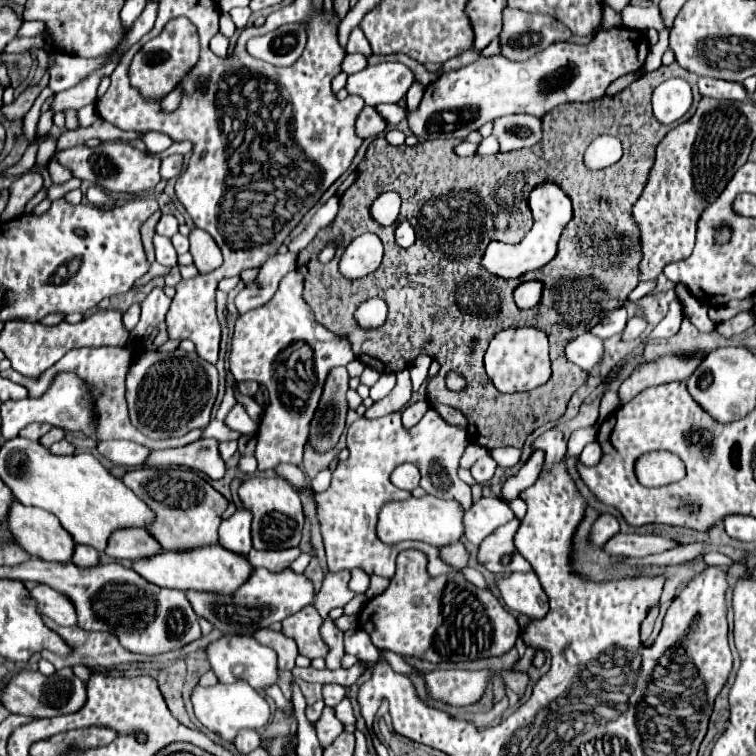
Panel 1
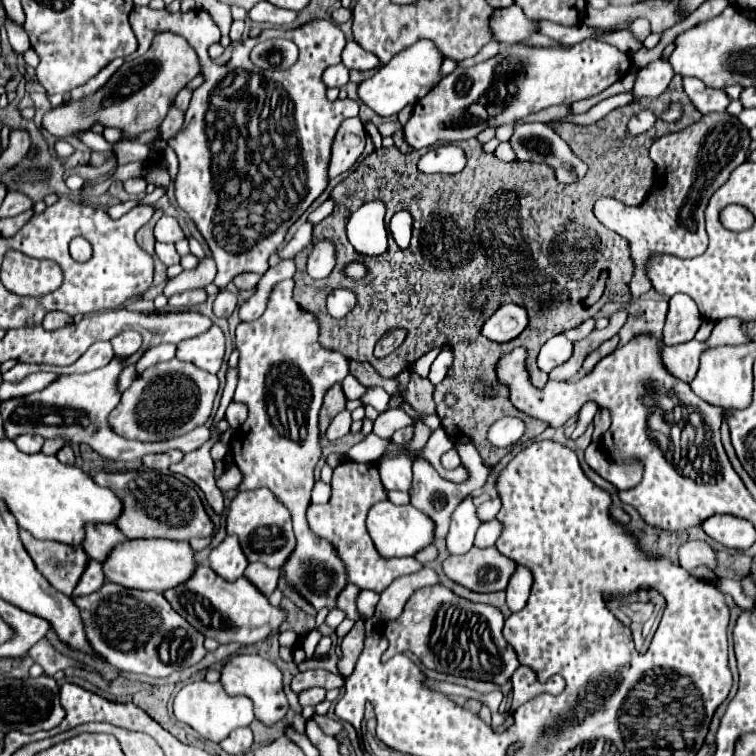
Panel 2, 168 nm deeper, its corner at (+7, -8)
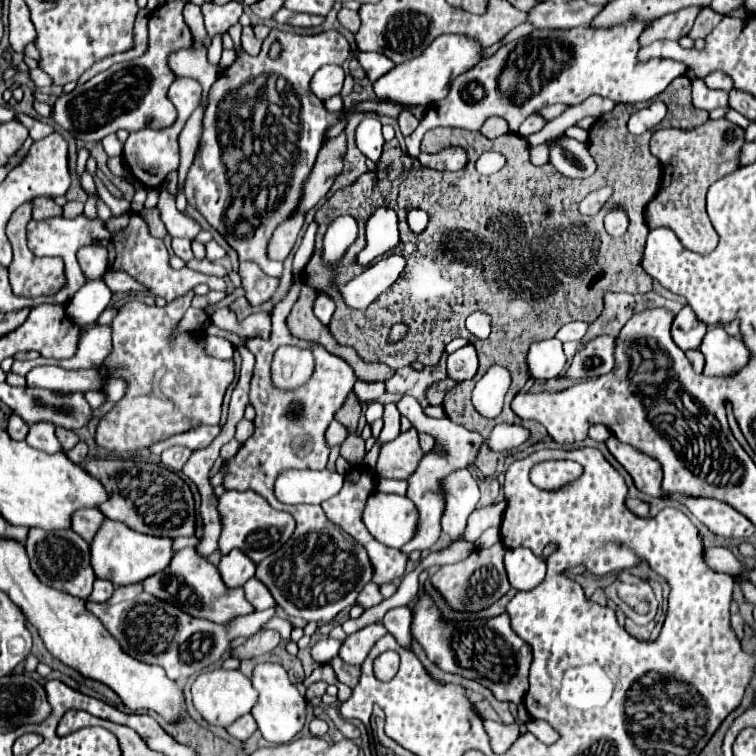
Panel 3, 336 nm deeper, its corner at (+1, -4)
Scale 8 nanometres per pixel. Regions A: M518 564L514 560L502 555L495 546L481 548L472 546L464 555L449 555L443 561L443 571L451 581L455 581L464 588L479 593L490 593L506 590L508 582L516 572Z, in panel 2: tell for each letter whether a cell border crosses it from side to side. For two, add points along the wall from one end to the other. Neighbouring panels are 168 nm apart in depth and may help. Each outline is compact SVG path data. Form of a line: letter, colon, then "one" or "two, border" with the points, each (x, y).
A: one

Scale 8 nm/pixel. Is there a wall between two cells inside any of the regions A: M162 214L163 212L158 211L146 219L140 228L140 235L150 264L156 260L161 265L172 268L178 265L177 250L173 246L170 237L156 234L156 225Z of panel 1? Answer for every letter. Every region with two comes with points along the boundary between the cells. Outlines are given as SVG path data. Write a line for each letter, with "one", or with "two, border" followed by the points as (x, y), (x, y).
A: two, border (156, 234), (152, 238), (156, 259)

